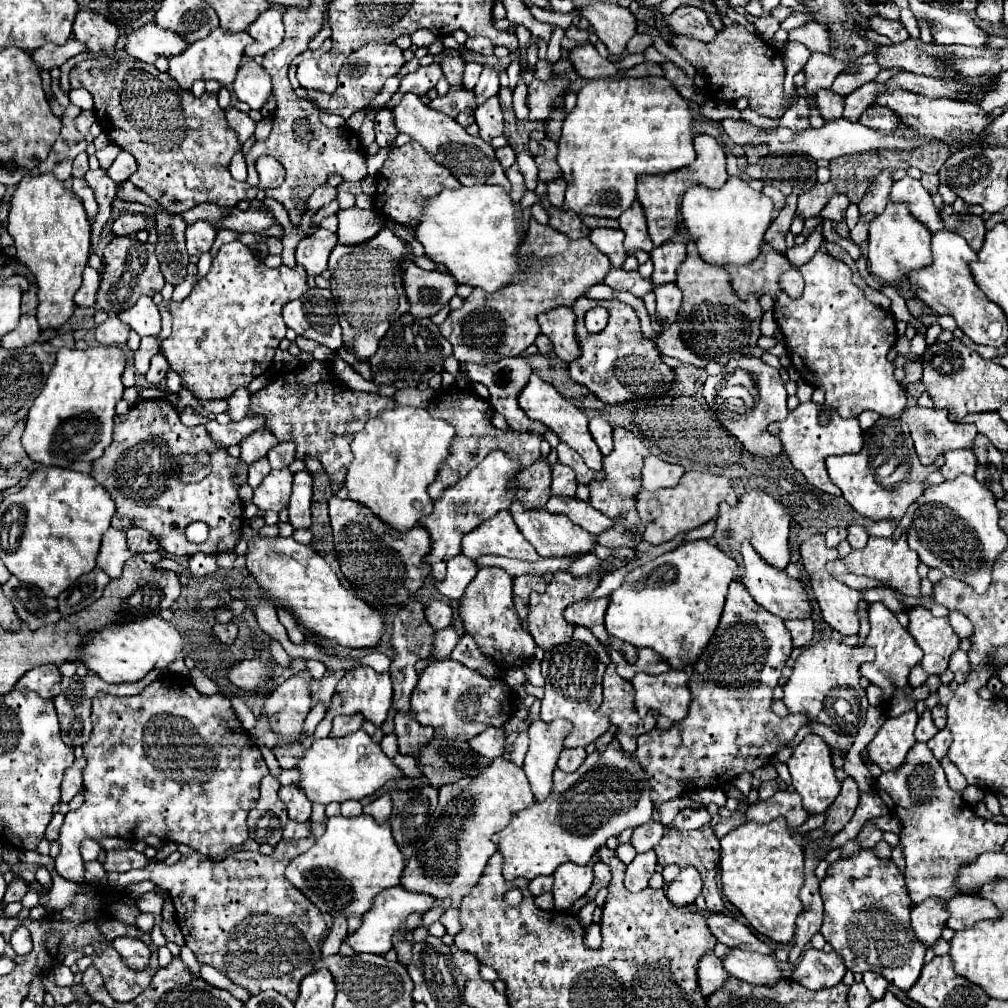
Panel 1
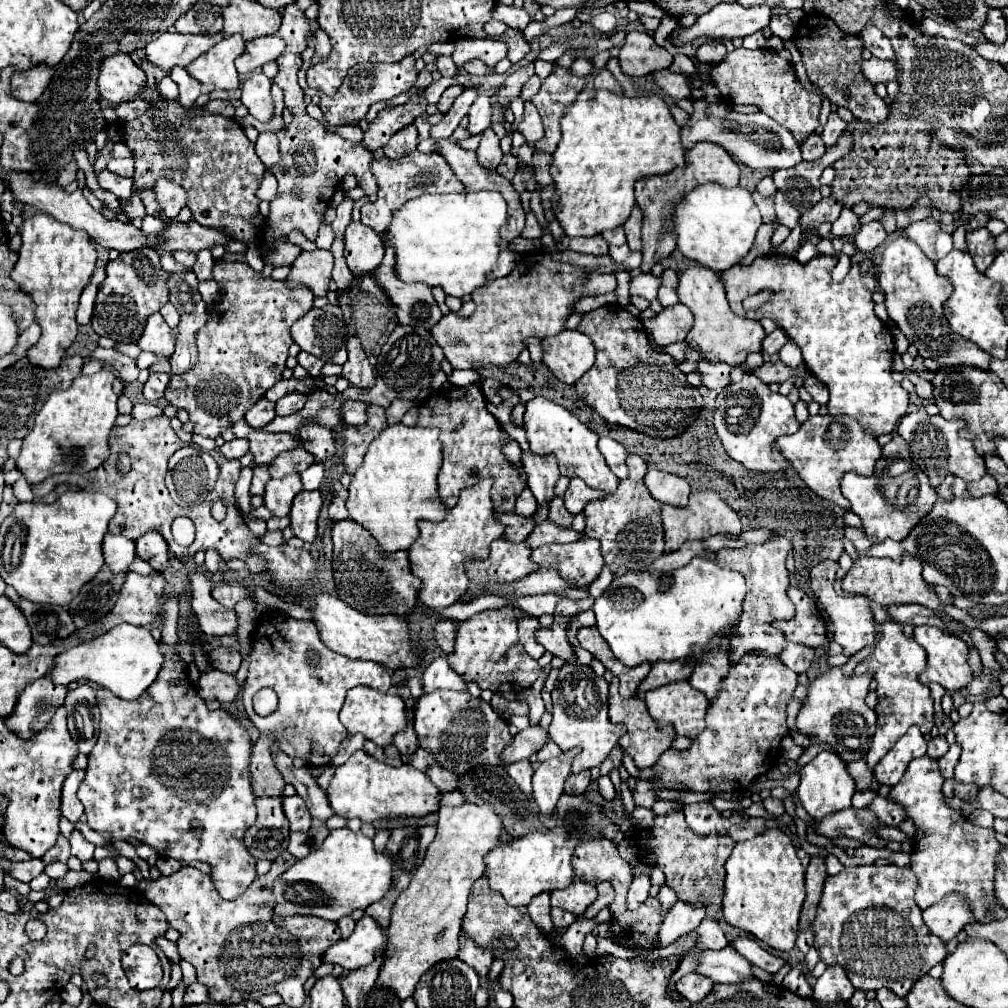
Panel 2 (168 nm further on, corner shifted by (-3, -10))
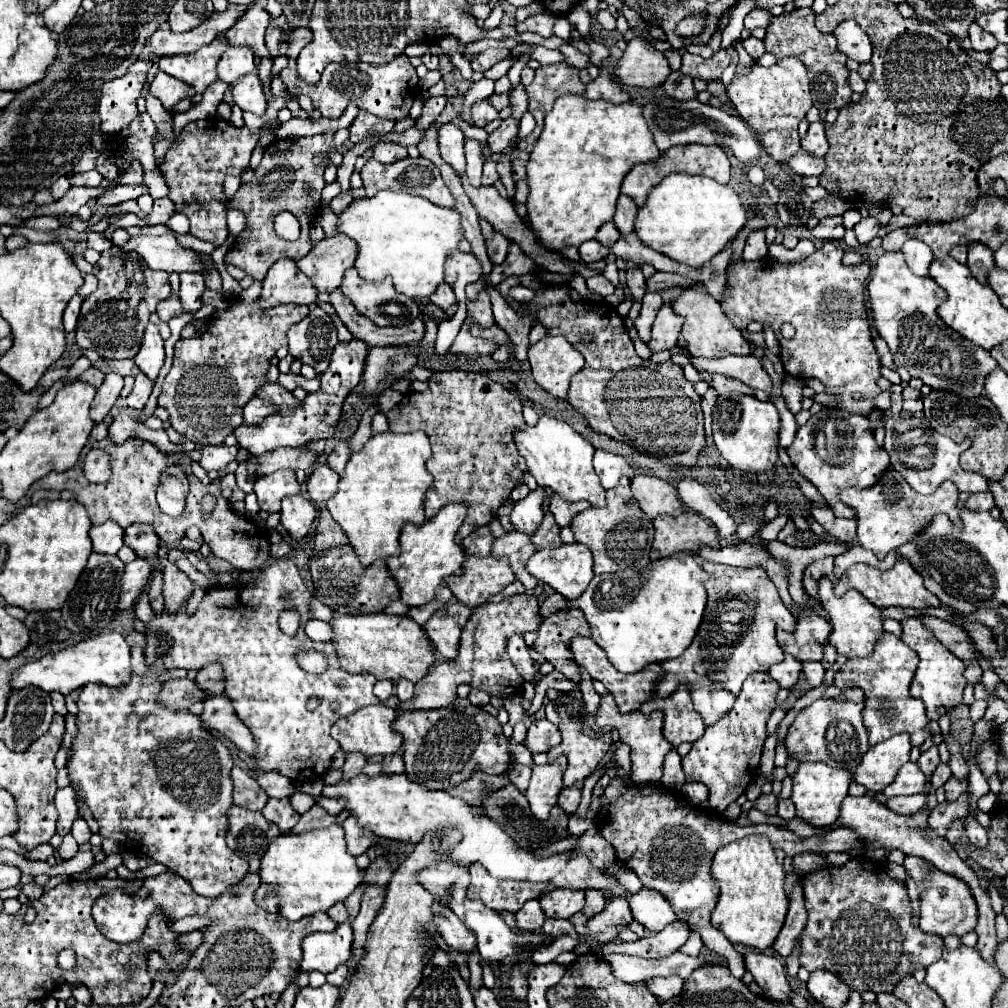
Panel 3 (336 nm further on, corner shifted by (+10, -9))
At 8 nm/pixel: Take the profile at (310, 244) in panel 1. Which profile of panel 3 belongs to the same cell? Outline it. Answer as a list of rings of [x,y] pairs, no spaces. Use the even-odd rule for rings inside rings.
[[[278,260],[262,280],[260,308],[278,304],[312,304],[316,302],[316,288],[296,268],[294,260]]]

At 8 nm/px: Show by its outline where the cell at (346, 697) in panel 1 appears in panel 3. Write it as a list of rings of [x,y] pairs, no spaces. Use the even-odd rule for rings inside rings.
[[[384,704],[366,706],[366,708],[360,708],[358,712],[354,712],[352,716],[338,720],[332,726],[332,738],[340,744],[340,748],[344,752],[360,752],[364,756],[396,754],[396,752],[400,752],[402,738],[400,738],[400,734],[396,734],[392,730],[394,718],[396,718],[396,712],[392,708],[388,708],[388,706],[384,706]]]

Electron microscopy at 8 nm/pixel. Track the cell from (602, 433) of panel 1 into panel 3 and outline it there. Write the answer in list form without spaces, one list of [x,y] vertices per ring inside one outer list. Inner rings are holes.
[[[596,450],[594,470],[600,476],[600,482],[602,482],[604,490],[610,490],[612,486],[616,486],[616,482],[622,476],[626,476],[630,480],[636,476],[636,472],[628,466],[628,462],[622,456],[610,454],[610,452],[604,452],[604,450]]]

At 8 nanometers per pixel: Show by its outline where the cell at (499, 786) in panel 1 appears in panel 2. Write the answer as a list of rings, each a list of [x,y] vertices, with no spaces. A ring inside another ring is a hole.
[[[463,803],[459,807],[441,807],[437,823],[439,825],[437,825],[435,841],[429,845],[425,859],[419,865],[417,873],[413,875],[409,887],[403,889],[401,895],[397,897],[395,907],[391,911],[391,923],[387,929],[389,945],[385,951],[385,963],[381,967],[377,985],[393,989],[397,995],[401,995],[401,999],[407,999],[413,995],[417,981],[433,963],[457,957],[461,919],[467,911],[469,891],[471,891],[473,883],[485,873],[485,853],[499,843],[501,831],[503,831],[501,815],[495,811],[495,807],[491,803],[483,803],[481,807],[477,803]],[[439,933],[443,933],[441,939],[437,939]]]

